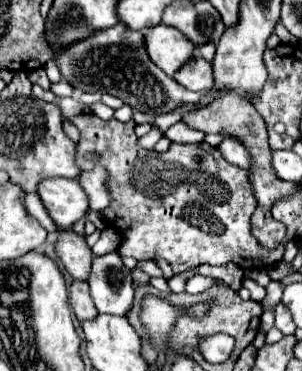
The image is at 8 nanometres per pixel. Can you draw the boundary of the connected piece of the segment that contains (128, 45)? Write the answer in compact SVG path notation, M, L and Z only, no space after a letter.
M122 23L112 25L112 29L102 29L100 33L92 33L88 41L76 41L72 49L64 49L60 57L56 57L62 77L78 91L78 93L108 93L122 99L126 105L136 111L148 115L170 113L186 103L198 103L206 93L188 93L182 85L178 85L166 73L160 73L156 65L146 55L144 35L140 31L126 29Z

